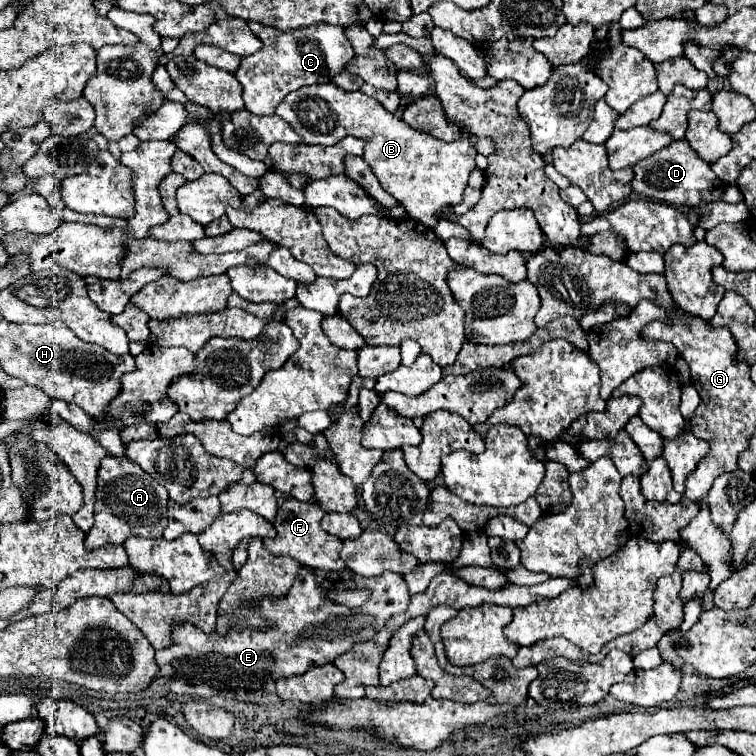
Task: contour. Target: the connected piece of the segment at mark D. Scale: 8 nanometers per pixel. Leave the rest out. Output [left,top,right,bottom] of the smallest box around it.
[632,139,726,207]

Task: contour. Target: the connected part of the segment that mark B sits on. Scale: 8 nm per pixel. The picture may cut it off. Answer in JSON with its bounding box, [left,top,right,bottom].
[276,83,476,225]

